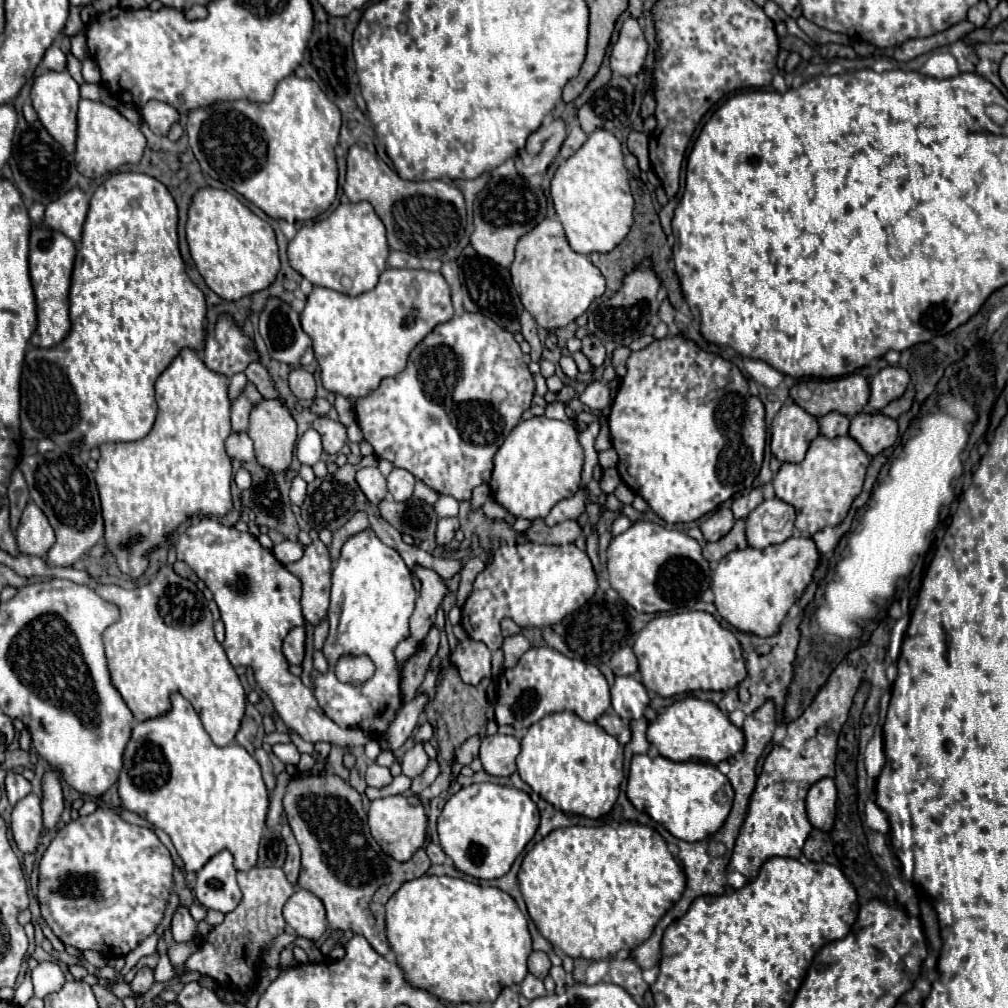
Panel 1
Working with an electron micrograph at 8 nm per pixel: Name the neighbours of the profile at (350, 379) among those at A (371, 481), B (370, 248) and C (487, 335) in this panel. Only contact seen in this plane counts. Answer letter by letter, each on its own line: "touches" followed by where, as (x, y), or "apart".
A: apart
B: touches (349, 294)
C: touches (406, 361)

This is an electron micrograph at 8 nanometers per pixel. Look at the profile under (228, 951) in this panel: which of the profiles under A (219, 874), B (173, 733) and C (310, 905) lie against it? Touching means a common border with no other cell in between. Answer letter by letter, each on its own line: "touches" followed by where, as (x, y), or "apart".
A: touches (240, 892)
B: touches (248, 869)
C: touches (284, 905)

